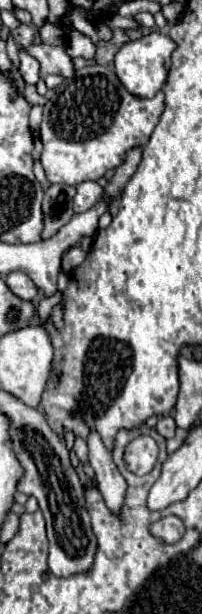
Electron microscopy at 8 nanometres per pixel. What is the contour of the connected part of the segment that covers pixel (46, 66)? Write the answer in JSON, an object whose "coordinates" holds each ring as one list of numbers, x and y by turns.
{"coordinates":[[32,45,26,49,30,55,35,57,40,63,40,78,36,85,37,92,40,95,46,95,48,87,44,83,44,77,58,73,62,77,74,75,72,59,66,55,64,47,52,47,52,45]]}

